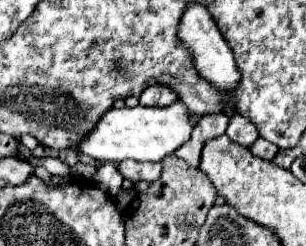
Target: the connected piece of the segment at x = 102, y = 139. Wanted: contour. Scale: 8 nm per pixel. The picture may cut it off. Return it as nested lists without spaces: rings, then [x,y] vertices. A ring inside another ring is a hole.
[[[175,101],[171,107],[123,107],[123,109],[109,109],[99,123],[93,127],[91,133],[87,133],[79,143],[77,143],[77,153],[89,155],[93,159],[99,159],[101,163],[105,161],[113,161],[119,163],[123,159],[137,159],[137,161],[161,161],[165,155],[171,155],[175,149],[179,149],[191,135],[193,131],[193,117],[189,115],[189,111],[185,109],[185,105],[181,101]]]

